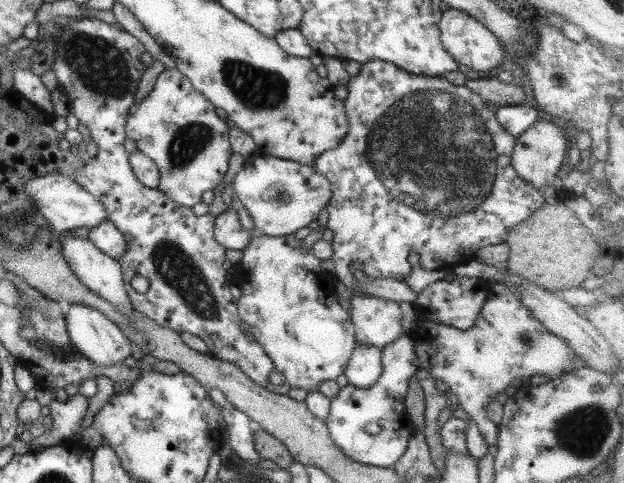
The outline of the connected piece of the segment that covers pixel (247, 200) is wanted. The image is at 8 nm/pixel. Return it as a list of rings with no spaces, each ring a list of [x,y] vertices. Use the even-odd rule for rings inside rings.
[[[272,156],[249,158],[232,179],[235,198],[250,216],[257,235],[282,237],[317,219],[330,201],[329,181],[313,167]]]

